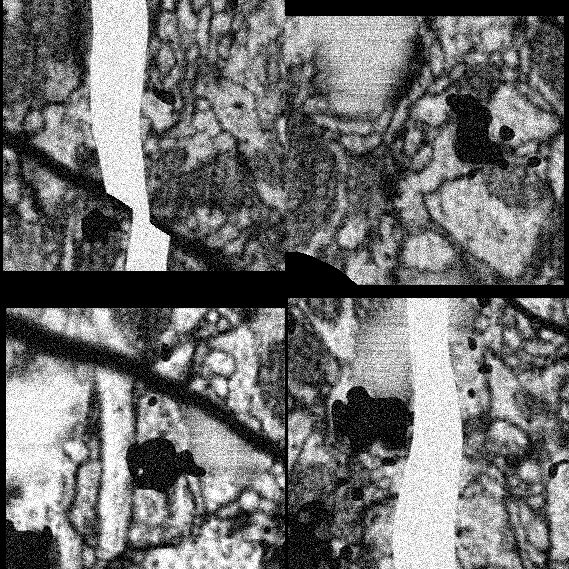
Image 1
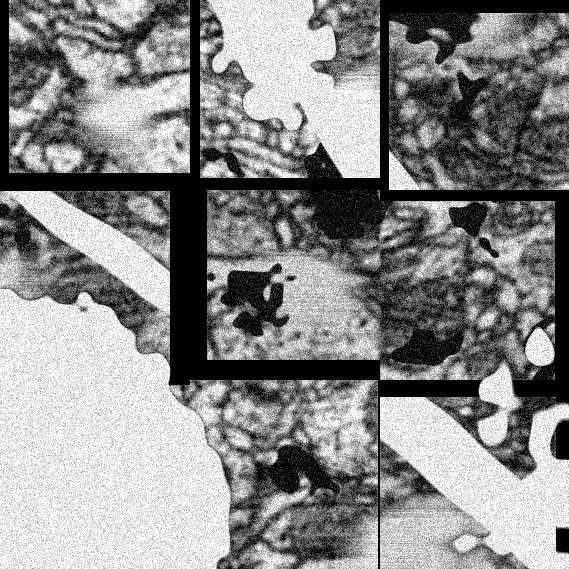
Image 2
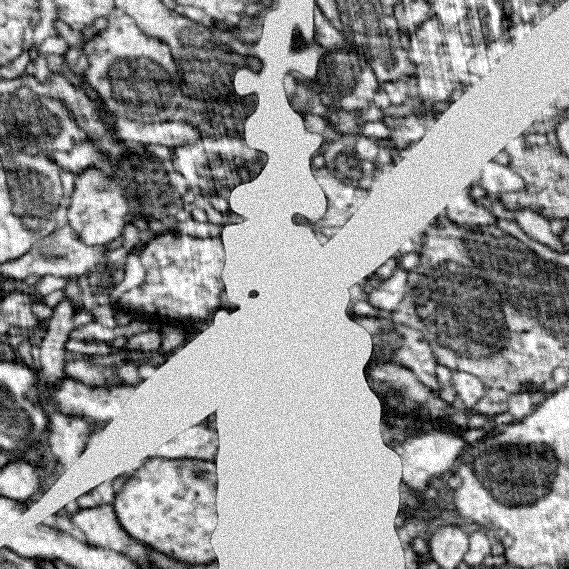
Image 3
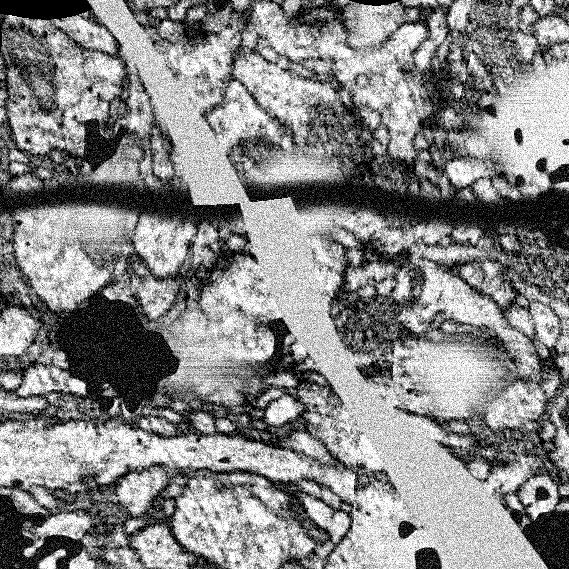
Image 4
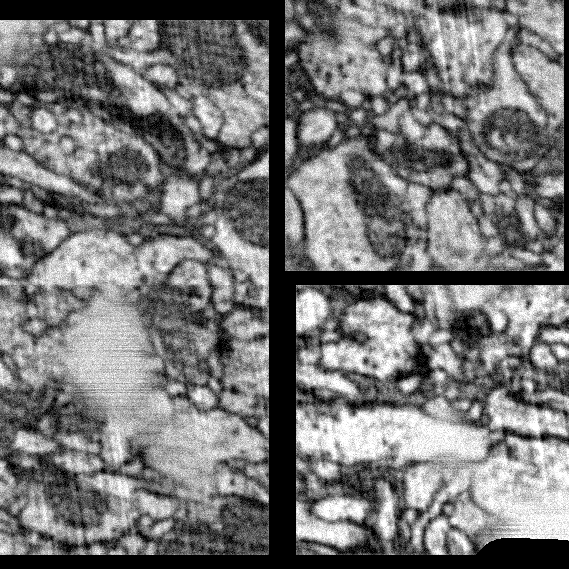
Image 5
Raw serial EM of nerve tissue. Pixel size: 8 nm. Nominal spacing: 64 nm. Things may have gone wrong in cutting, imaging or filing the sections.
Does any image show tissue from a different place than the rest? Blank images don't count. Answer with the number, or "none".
none

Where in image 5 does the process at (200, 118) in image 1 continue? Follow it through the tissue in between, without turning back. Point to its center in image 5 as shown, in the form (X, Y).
(204, 399)

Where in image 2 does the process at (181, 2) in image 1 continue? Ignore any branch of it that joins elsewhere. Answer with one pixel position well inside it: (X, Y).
(220, 170)

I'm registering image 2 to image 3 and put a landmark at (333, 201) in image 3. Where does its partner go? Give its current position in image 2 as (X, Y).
(526, 253)

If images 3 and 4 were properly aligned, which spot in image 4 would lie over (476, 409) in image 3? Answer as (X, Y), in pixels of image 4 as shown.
(556, 351)

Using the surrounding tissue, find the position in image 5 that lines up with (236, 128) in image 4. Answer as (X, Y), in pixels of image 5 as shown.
(493, 95)

